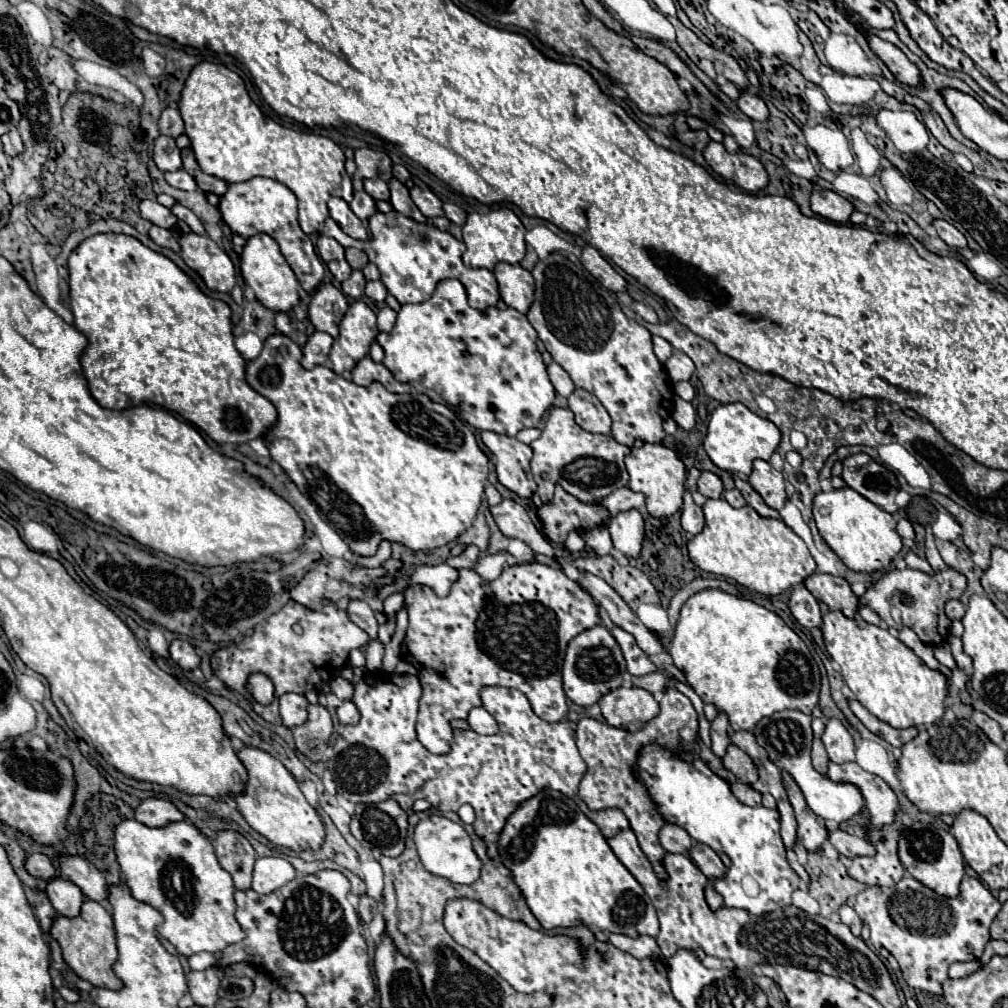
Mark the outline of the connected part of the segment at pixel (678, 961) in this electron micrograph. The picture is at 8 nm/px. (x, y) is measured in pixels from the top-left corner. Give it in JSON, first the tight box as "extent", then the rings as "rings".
{"extent":[667,951,695,1001],"rings":[[[677,951],[667,959],[669,983],[677,1001],[695,1001],[695,953]]]}

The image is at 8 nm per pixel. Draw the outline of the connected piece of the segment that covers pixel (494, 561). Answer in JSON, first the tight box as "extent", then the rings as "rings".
{"extent":[473,555,507,581],"rings":[[[501,555],[501,557],[483,557],[481,561],[477,561],[477,565],[473,567],[483,579],[487,579],[487,581],[491,581],[491,579],[495,579],[499,573],[501,573],[501,569],[503,569],[503,563],[507,563],[507,559]]]}

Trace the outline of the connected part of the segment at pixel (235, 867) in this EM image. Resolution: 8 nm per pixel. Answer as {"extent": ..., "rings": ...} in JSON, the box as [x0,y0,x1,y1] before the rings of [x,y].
{"extent":[213,829,257,889],"rings":[[[221,829],[215,833],[213,845],[221,867],[233,875],[235,889],[249,889],[253,863],[257,859],[249,839],[235,829]]]}

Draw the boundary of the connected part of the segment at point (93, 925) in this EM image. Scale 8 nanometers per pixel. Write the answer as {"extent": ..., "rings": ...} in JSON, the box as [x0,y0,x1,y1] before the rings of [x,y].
{"extent":[51,899,121,989],"rings":[[[85,899],[81,913],[73,919],[55,915],[53,927],[51,927],[51,937],[59,943],[63,961],[85,981],[89,981],[95,987],[107,987],[107,989],[119,989],[121,981],[115,977],[111,971],[111,965],[117,959],[117,947],[115,947],[115,929],[113,929],[113,919],[109,911],[99,905],[97,901]]]}

